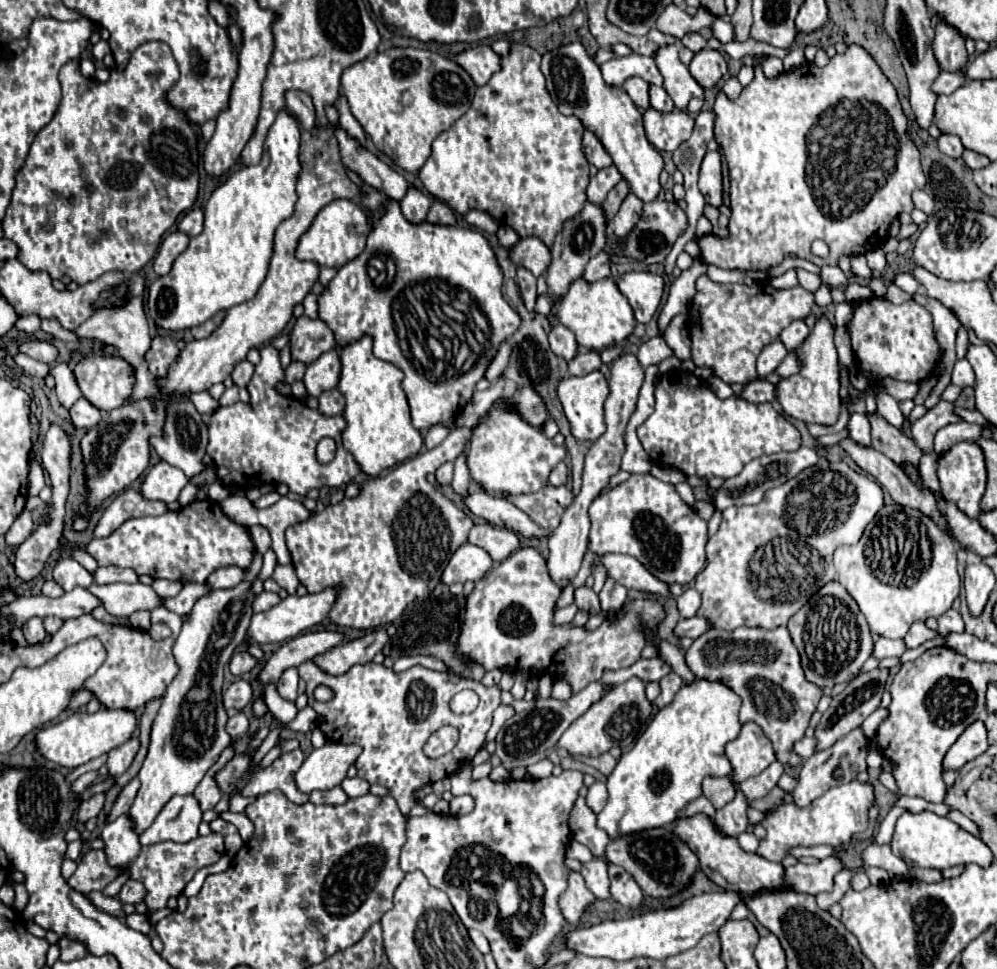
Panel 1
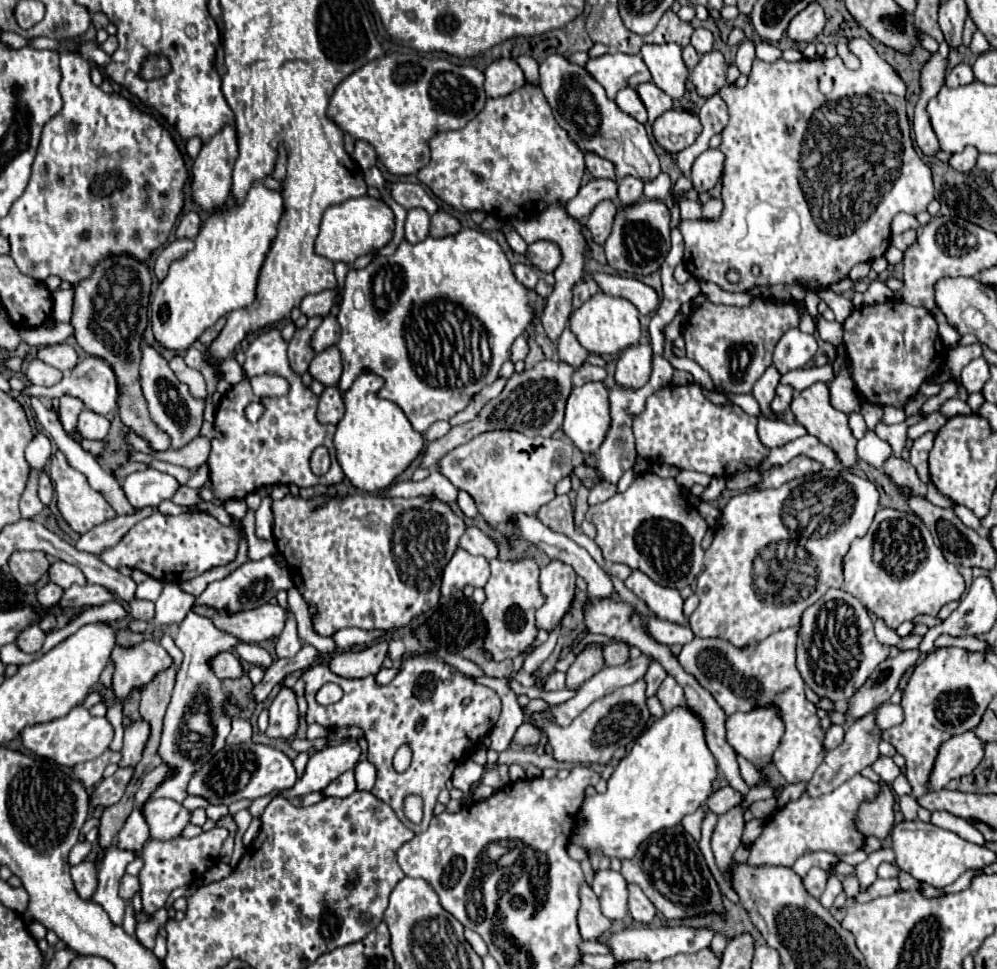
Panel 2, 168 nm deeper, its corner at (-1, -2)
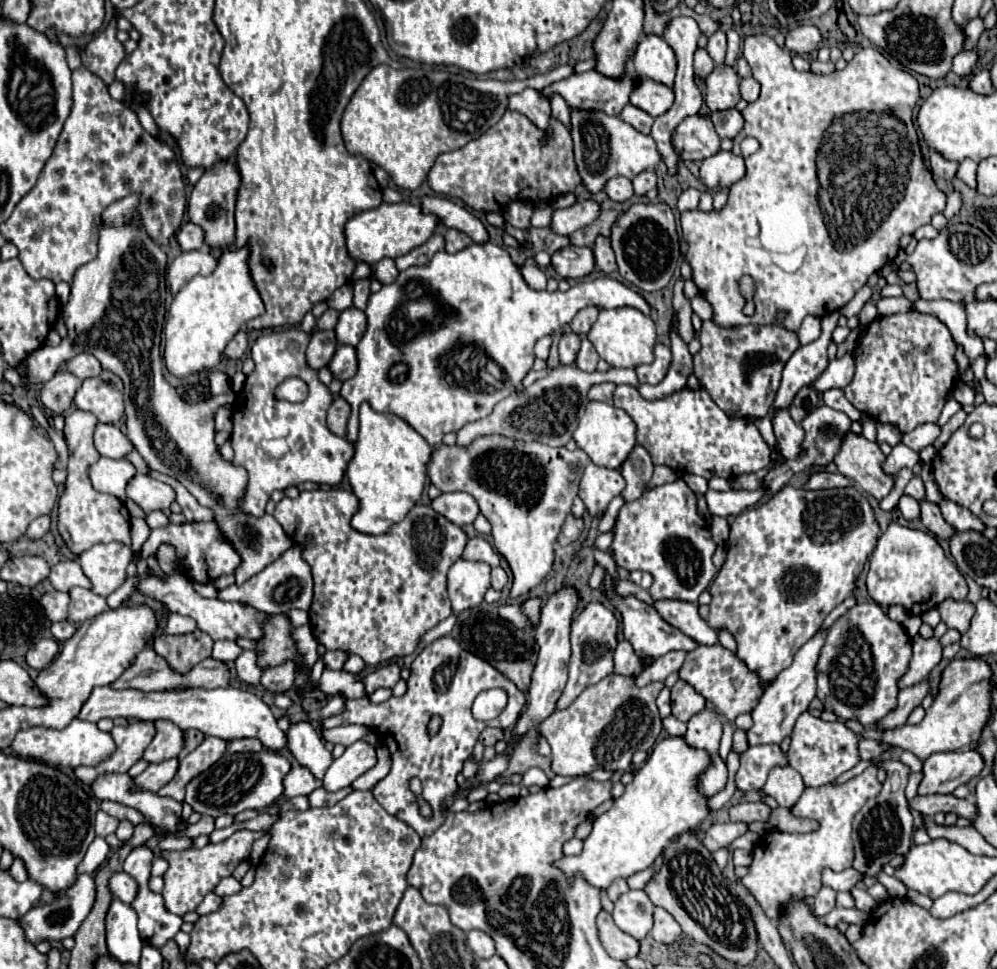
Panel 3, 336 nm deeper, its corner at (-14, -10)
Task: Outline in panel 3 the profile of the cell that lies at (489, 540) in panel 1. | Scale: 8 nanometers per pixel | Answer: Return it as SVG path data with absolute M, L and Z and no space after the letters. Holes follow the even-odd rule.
M475 536L467 542L463 558L465 560L481 560L481 562L487 562L489 566L499 566L499 562L501 562L495 548L487 540L483 540L481 536Z

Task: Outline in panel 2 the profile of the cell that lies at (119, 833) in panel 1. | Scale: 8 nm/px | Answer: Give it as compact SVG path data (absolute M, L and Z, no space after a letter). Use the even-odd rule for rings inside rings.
M110 846L100 862L98 888L92 896L92 900L104 908L104 912L110 916L112 924L122 924L122 920L124 920L126 902L118 896L118 882L124 876L126 866L134 858L136 858L134 852L126 852L116 846Z

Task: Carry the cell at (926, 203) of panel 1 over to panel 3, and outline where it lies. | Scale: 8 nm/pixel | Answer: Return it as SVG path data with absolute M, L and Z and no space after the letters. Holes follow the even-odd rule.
M951 192L951 194L947 194L947 208L945 208L945 218L953 218L957 212L959 212L959 208L961 208L961 194L959 192Z

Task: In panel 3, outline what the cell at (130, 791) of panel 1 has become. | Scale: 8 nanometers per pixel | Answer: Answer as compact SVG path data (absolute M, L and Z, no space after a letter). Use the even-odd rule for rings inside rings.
M207 736L201 746L197 746L185 760L179 762L179 770L173 776L173 780L169 784L165 784L163 788L159 788L157 794L159 796L169 796L169 798L173 798L177 802L183 802L185 786L195 776L199 776L199 772L205 772L211 764L215 764L221 758L221 754L223 754L225 748L227 748L225 740Z

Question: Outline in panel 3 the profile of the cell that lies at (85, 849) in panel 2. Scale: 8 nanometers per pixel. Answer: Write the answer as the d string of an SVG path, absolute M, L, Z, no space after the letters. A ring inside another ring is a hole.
M95 838L93 844L89 846L83 862L77 866L77 872L79 874L83 874L83 872L93 874L109 858L109 852L111 852L111 848L107 846L107 842L103 838Z

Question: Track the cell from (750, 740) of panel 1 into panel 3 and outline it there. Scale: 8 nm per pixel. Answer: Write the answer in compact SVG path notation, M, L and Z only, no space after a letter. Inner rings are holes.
M817 632L809 642L805 642L799 652L795 654L795 660L789 668L785 668L771 686L763 692L757 708L753 710L753 726L747 730L749 746L761 746L761 744L781 744L783 738L791 736L795 722L801 712L807 710L809 702L815 698L815 664L819 658L819 650L825 642L825 632Z

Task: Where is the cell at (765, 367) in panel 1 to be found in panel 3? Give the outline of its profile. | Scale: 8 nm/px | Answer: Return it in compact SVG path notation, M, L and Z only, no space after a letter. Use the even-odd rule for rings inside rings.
M771 408L771 422L777 436L777 444L781 448L781 454L785 458L797 458L799 456L799 444L803 440L803 428L791 420L789 412L785 408Z

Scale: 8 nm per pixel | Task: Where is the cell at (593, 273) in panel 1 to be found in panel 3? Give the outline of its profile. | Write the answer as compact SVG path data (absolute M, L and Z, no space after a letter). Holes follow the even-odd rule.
M589 306L589 308L581 310L575 316L575 320L571 322L571 330L577 332L577 334L587 334L589 328L593 326L593 322L597 320L597 314L599 314L599 308L595 308L595 306Z

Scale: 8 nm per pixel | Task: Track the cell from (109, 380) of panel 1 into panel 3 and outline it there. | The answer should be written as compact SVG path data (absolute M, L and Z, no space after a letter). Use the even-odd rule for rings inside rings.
M103 370L99 376L83 380L73 402L79 410L93 412L99 422L119 424L123 418L123 382L113 372Z

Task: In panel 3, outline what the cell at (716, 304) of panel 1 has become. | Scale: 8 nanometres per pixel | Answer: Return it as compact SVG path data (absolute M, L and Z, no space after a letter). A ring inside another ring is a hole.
M705 320L701 334L701 350L693 356L695 376L709 392L713 402L733 418L763 418L773 406L779 388L781 370L799 348L797 332L781 324L747 324L739 328L719 328L713 320Z

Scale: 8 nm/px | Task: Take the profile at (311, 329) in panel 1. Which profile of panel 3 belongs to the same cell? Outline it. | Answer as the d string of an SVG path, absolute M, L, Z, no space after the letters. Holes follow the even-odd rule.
M347 308L339 314L339 322L335 326L335 334L337 334L337 342L339 344L349 344L349 346L357 346L363 332L367 328L367 318L365 312L357 310L357 308Z

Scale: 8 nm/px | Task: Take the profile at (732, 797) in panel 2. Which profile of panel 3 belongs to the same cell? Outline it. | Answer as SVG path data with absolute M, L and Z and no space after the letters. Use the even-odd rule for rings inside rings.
M739 802L729 808L731 822L751 824L755 820L767 820L769 814L771 814L771 808L763 802Z

